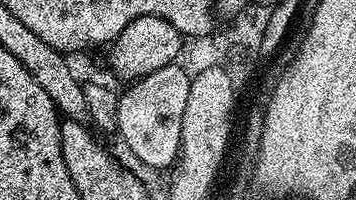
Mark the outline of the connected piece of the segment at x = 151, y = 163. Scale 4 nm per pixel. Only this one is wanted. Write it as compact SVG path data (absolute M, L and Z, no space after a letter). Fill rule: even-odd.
M182 64L166 65L128 84L124 93L118 94L117 137L127 144L127 149L143 165L151 169L167 169L176 164L179 142L183 136L185 102L189 100L192 74L182 69Z

